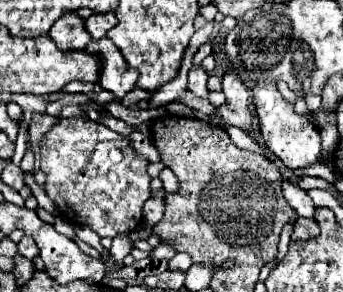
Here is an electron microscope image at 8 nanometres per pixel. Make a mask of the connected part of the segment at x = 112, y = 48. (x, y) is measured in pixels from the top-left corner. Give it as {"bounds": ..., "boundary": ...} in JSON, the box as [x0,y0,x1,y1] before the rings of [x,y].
{"bounds":[87,38,137,98],"boundary":[[[107,38],[93,40],[87,46],[87,52],[101,56],[101,66],[103,66],[99,78],[101,88],[113,92],[117,98],[123,98],[137,86],[137,70],[125,64],[125,58],[121,56],[119,48],[113,42],[109,42]]]}

